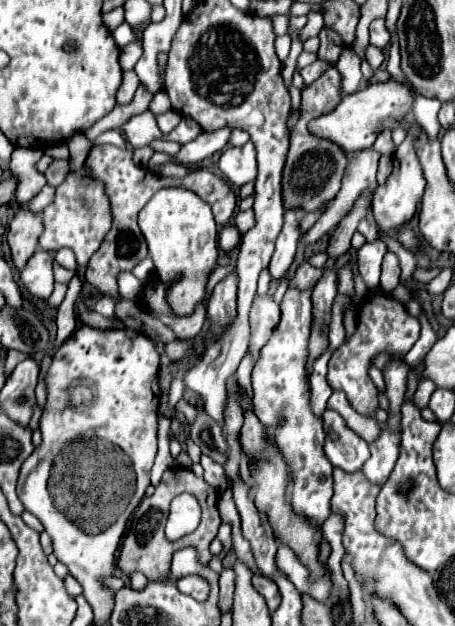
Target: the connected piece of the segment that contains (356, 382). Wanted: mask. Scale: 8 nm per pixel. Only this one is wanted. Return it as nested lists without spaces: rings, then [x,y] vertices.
[[[367,295],[365,303],[359,307],[357,331],[329,359],[327,381],[331,383],[333,389],[345,391],[347,399],[361,415],[373,417],[373,411],[377,409],[377,387],[367,375],[371,357],[381,351],[387,351],[391,355],[405,355],[415,345],[417,339],[419,339],[417,317],[411,317],[401,303],[389,299],[387,295]]]

